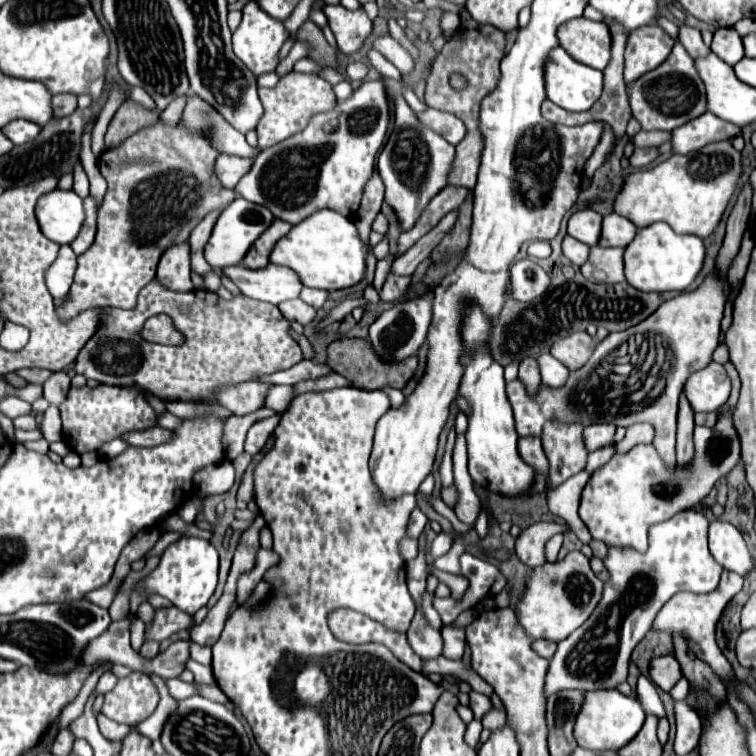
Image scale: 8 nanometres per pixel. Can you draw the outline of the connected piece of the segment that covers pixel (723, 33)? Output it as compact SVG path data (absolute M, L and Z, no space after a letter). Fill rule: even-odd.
M732 27L716 29L716 31L714 31L712 51L714 51L722 61L726 61L728 65L736 65L736 63L744 57L742 39L740 39L740 35L738 35Z

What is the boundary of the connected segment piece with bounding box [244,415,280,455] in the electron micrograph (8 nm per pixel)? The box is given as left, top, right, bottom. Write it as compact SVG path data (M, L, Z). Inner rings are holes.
M274 415L274 417L268 417L268 419L256 421L256 423L250 427L250 431L248 431L246 447L244 447L244 449L246 449L250 455L256 455L256 453L264 447L264 443L268 440L268 435L276 429L278 421L280 421L280 415Z

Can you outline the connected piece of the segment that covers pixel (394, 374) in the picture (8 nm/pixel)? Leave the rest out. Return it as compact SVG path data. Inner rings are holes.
M346 337L346 339L336 339L328 345L326 365L332 371L346 377L352 387L374 391L374 389L384 389L384 387L404 389L418 369L418 359L410 357L408 361L404 361L404 365L380 365L380 359L376 357L376 353L372 351L372 345L366 339L348 339Z

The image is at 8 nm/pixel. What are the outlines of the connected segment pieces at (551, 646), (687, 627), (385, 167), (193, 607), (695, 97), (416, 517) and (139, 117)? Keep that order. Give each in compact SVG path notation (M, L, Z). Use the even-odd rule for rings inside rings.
M534 641L534 643L532 643L532 649L534 649L540 657L550 659L550 657L554 655L554 651L556 651L556 643L554 643L554 641Z
M726 571L726 579L720 581L718 589L708 594L693 594L690 592L676 593L658 613L658 617L654 619L652 623L652 629L654 631L662 631L662 633L668 633L668 635L682 635L686 641L688 641L688 647L690 651L702 659L704 663L708 663L714 673L722 679L722 683L726 687L730 687L734 679L734 671L732 671L732 665L728 663L728 659L720 653L716 641L714 641L714 629L716 629L716 621L720 619L720 613L724 611L724 605L740 591L742 587L742 577L732 573L732 571Z
M394 97L394 111L394 129L378 157L378 173L386 185L386 201L398 213L402 229L408 231L428 201L444 187L444 177L448 177L448 165L452 165L454 147L434 129L420 123L404 97Z
M182 537L180 541L168 545L168 549L160 557L158 567L134 585L134 591L130 593L130 603L136 605L134 609L138 609L138 605L142 601L146 601L150 595L162 595L162 597L170 599L172 605L178 607L180 611L184 611L188 615L194 615L200 607L204 607L208 603L208 599L212 597L212 593L216 589L216 583L218 583L218 551L216 551L216 547L210 541L200 539L200 537Z
M680 43L674 45L670 57L660 67L640 77L640 81L636 81L632 89L628 89L628 99L632 115L646 131L652 129L672 131L706 113L706 87L696 71L694 59L686 53L686 49Z
M416 507L414 511L412 511L412 521L410 521L410 525L408 525L408 537L420 537L420 533L422 533L422 529L424 529L424 525L428 523L428 517Z
M132 99L124 101L108 125L106 149L116 149L120 143L124 143L128 137L138 133L140 129L152 127L156 119L158 119L158 113L152 113L136 105Z

